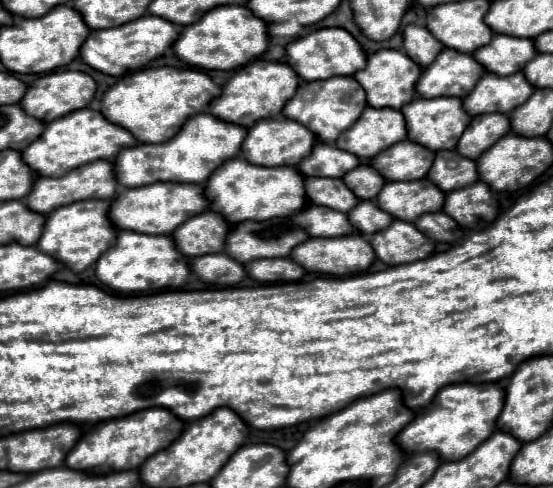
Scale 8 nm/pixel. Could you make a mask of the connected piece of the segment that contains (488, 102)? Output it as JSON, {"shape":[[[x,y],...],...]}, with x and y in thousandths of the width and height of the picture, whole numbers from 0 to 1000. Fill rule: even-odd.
{"shape":[[[937,145],[933,154],[904,158],[879,150],[868,170],[857,178],[857,186],[839,199],[839,223],[850,236],[872,236],[872,232],[926,232],[955,195],[962,195],[966,178],[948,162],[948,150]]]}

